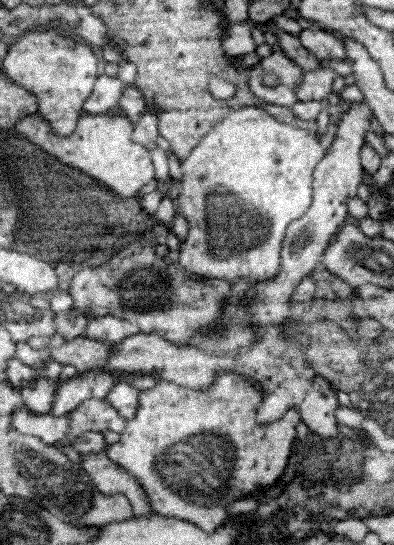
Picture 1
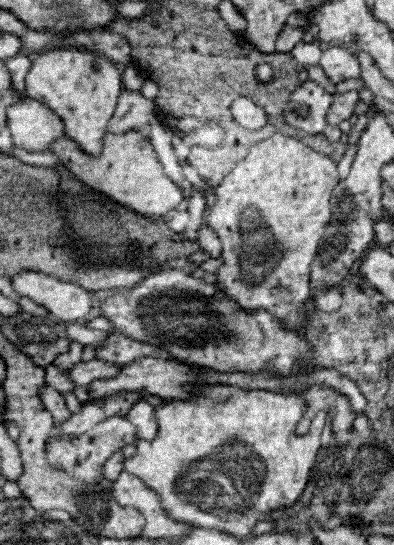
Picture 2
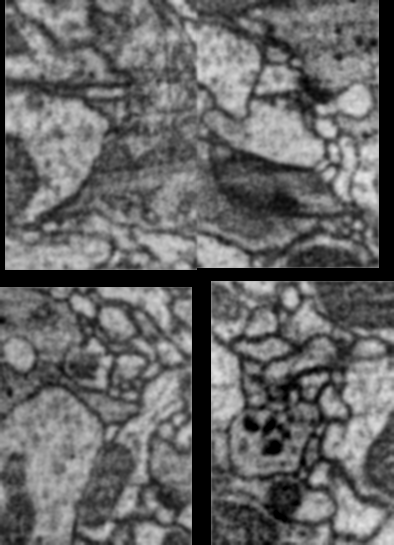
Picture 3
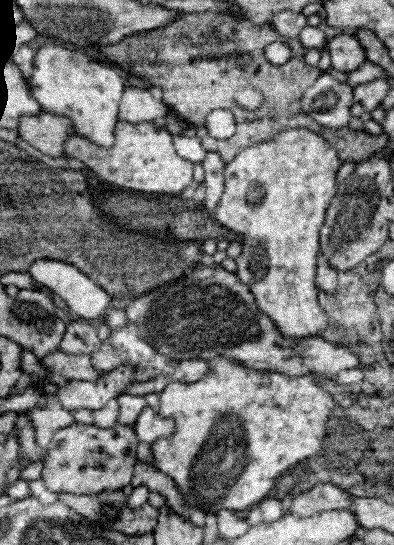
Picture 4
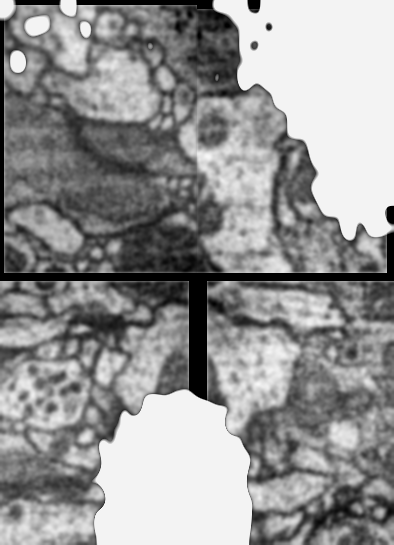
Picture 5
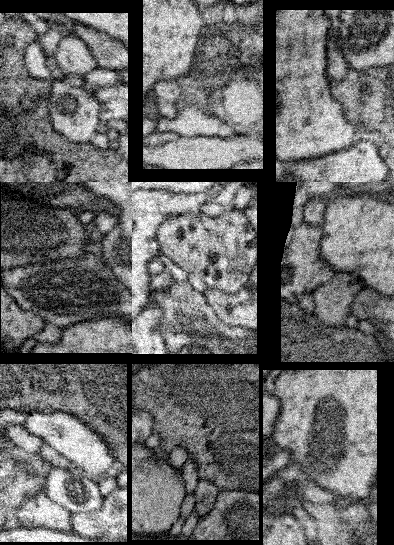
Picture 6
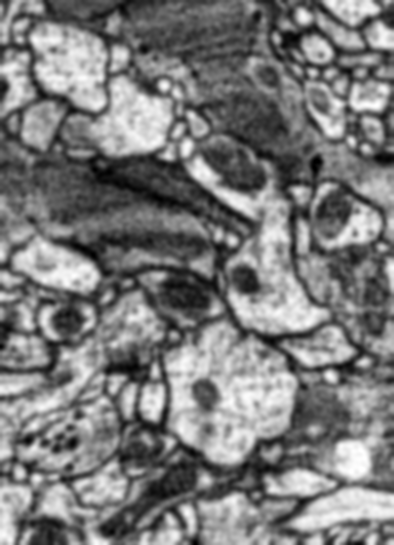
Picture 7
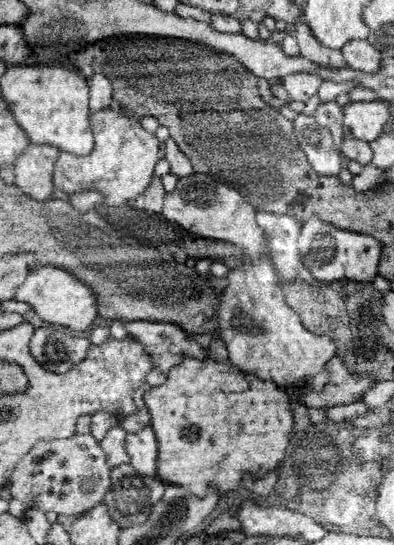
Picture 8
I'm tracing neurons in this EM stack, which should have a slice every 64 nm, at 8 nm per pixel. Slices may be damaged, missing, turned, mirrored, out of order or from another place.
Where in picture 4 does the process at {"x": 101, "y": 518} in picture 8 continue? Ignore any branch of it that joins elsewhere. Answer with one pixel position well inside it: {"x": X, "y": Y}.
{"x": 108, "y": 509}

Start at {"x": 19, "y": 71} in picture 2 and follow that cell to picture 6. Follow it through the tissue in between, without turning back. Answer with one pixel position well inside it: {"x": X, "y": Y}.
{"x": 315, "y": 207}

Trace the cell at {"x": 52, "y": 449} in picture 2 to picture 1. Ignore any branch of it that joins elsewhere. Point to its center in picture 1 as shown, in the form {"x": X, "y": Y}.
{"x": 96, "y": 415}

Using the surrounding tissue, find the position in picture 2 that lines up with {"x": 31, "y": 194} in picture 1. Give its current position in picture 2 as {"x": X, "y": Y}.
{"x": 60, "y": 219}

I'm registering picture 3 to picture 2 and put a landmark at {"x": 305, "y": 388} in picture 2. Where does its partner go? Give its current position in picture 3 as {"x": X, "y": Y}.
{"x": 84, "y": 97}

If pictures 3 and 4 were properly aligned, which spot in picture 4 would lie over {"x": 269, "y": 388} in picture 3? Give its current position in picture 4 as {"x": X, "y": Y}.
{"x": 84, "y": 408}

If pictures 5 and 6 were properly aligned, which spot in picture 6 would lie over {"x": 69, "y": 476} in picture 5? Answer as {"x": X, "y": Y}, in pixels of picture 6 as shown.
{"x": 238, "y": 339}

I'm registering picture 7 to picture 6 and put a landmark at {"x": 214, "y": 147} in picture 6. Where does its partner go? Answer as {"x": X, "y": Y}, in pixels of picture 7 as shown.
{"x": 325, "y": 505}

